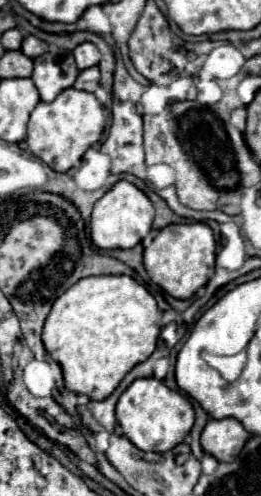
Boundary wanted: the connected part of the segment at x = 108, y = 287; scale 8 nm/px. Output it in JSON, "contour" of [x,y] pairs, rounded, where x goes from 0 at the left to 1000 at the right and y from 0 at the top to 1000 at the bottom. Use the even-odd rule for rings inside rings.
{"contour":[[[494,554],[333,558],[211,603],[165,655],[165,696],[234,736],[249,780],[356,808],[410,804],[471,760],[602,700],[617,627],[594,599]]]}

